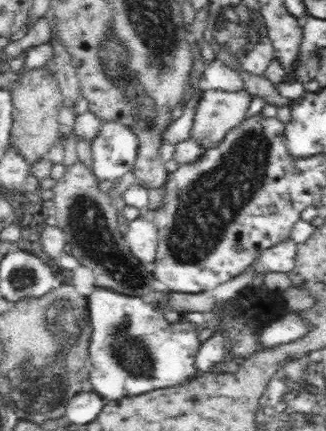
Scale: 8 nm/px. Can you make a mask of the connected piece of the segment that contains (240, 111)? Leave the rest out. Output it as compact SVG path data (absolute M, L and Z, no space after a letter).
M201 89L196 95L195 106L191 115L189 136L187 139L195 141L205 151L218 147L227 133L238 127L245 118L252 96L243 89L238 92L222 91L219 89Z

